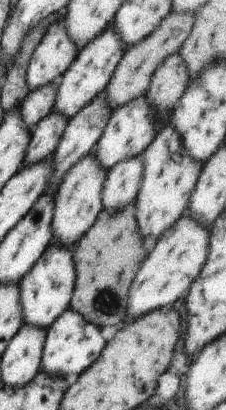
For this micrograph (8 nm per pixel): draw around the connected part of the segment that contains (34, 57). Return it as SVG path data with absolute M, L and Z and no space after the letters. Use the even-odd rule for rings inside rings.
M64 16L50 23L36 43L25 70L28 89L58 81L78 52L65 31Z

